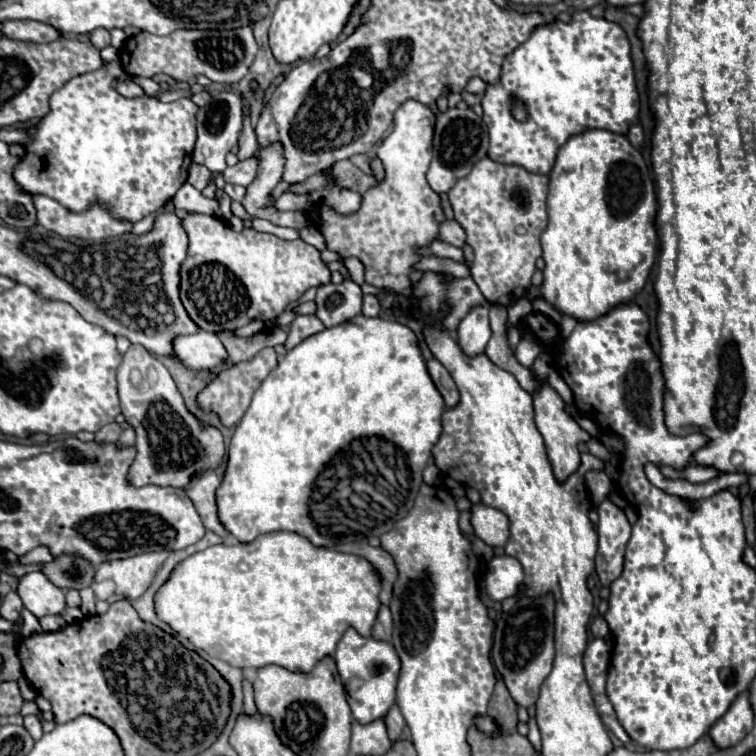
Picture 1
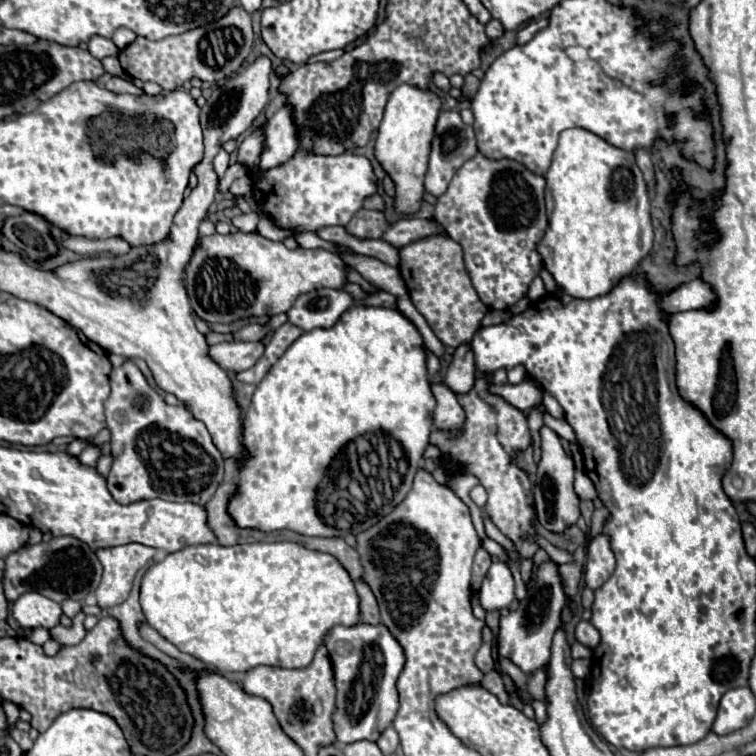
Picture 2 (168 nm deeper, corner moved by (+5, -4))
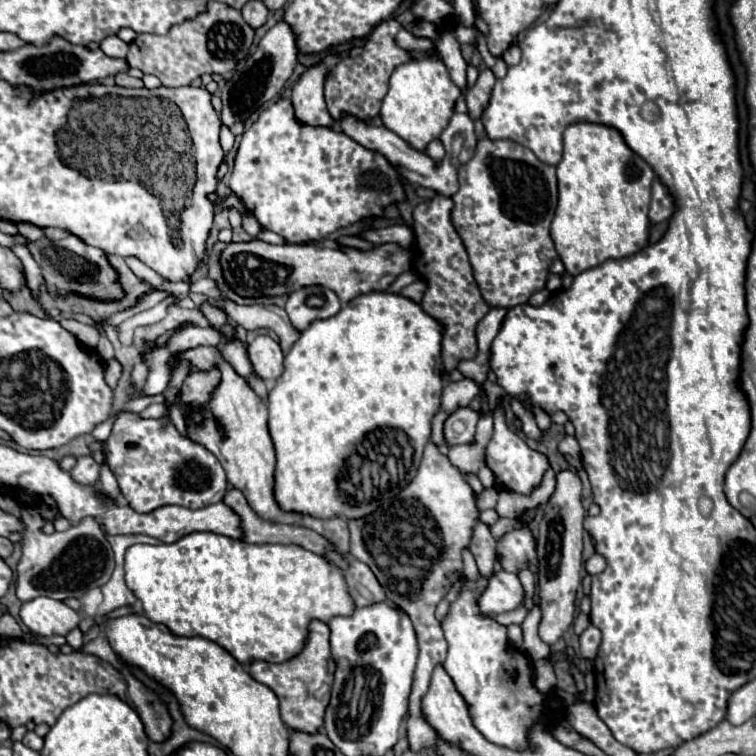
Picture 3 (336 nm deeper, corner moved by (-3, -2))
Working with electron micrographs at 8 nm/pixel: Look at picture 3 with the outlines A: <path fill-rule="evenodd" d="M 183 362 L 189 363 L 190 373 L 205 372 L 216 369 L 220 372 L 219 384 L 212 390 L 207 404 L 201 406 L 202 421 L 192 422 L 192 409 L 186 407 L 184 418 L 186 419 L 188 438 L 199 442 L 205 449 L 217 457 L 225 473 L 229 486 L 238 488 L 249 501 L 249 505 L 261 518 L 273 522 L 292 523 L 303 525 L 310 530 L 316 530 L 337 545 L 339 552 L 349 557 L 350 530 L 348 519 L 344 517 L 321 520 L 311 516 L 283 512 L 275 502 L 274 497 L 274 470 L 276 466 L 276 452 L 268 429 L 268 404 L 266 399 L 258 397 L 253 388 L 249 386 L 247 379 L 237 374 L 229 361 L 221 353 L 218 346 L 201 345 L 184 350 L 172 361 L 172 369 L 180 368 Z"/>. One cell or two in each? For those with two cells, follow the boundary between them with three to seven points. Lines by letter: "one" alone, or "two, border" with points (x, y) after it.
A: one

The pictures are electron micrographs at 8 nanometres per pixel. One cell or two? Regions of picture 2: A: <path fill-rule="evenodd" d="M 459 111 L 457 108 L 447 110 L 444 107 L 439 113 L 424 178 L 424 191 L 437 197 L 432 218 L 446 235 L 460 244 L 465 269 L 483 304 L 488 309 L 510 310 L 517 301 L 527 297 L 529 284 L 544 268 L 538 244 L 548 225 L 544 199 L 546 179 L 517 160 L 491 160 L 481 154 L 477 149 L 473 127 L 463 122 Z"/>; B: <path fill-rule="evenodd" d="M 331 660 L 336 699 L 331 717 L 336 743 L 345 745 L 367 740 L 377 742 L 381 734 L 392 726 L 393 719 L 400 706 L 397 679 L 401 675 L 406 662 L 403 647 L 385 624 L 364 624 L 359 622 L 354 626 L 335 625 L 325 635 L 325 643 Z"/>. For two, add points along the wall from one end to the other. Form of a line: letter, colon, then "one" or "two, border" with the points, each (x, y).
A: two, border (477, 150), (453, 173), (448, 186), (437, 197)
B: one

